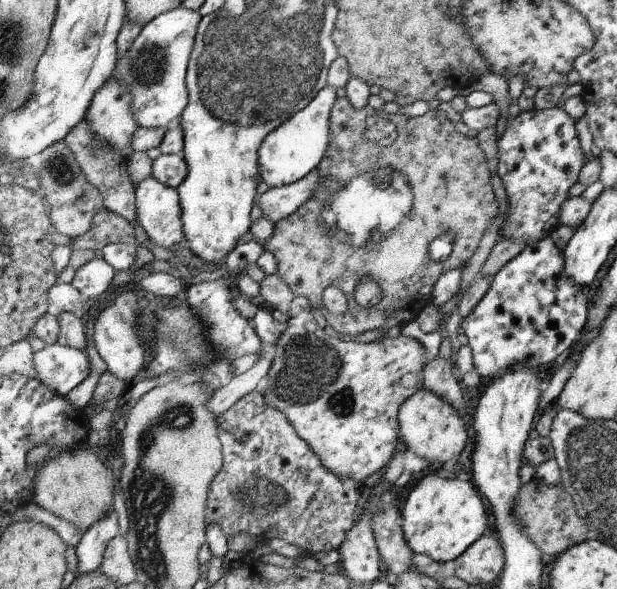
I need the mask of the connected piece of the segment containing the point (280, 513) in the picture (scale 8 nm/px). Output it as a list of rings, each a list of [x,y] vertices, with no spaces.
[[[254,390],[217,416],[217,423],[224,447],[224,463],[209,492],[207,527],[219,524],[227,539],[242,532],[261,542],[279,537],[310,554],[338,549],[354,527],[358,493],[346,489],[340,478],[324,467],[320,457],[297,434],[286,415],[270,407],[265,396]]]

